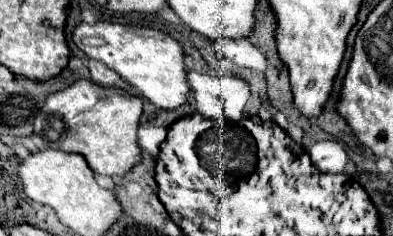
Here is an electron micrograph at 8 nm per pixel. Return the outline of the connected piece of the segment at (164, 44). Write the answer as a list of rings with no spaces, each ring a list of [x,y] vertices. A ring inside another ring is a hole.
[[[80,22],[72,32],[72,40],[86,56],[106,64],[108,68],[118,72],[128,84],[136,86],[136,90],[144,98],[148,98],[154,106],[172,110],[186,102],[190,88],[184,72],[186,70],[184,52],[182,46],[168,34],[152,28],[130,26],[130,24]]]

